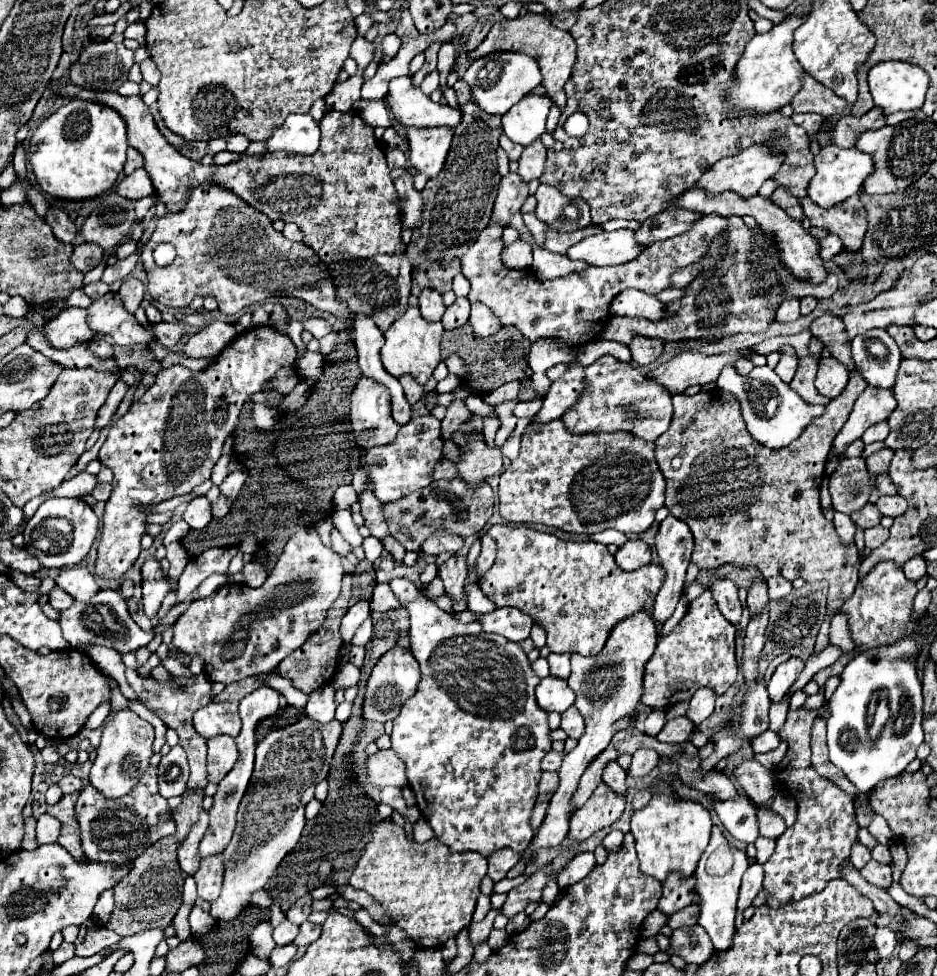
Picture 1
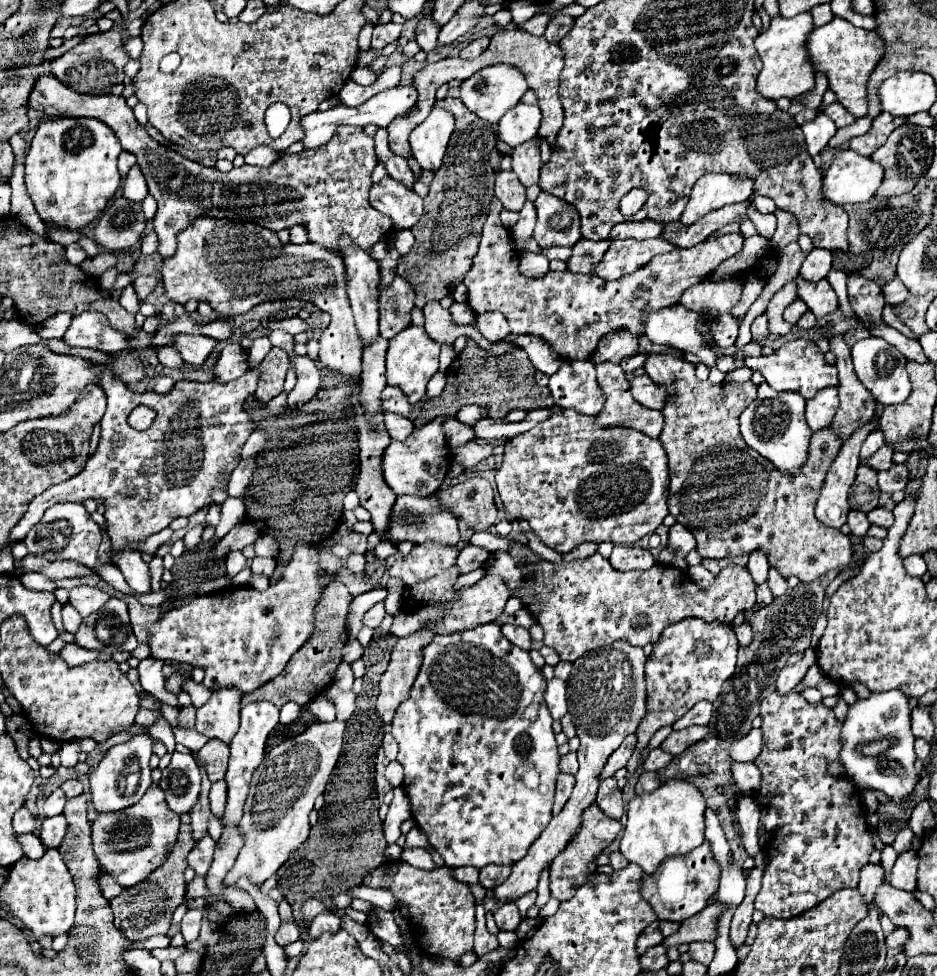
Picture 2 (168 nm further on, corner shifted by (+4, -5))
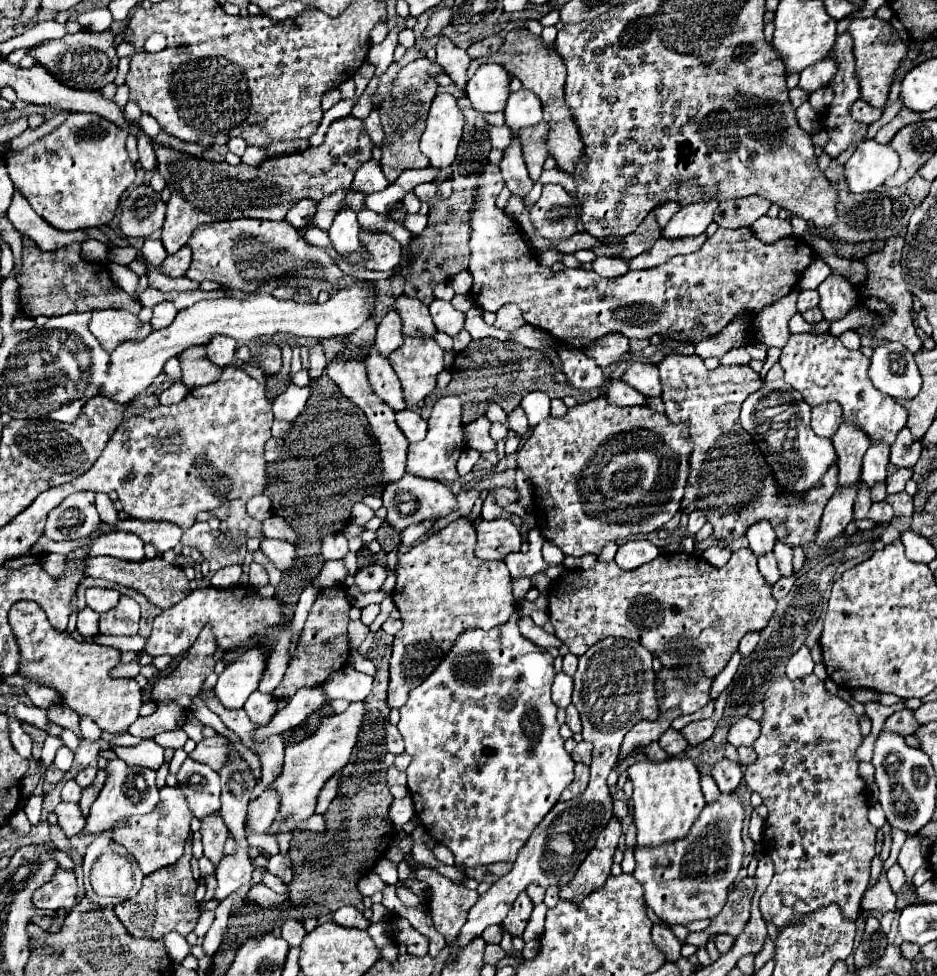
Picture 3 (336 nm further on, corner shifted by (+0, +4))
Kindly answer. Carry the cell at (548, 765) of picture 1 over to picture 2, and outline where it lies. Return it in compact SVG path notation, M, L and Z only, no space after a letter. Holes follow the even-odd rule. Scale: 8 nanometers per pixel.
M570 752L570 754L562 756L562 760L560 760L560 770L562 770L562 772L570 772L570 774L576 774L576 772L578 772L576 752Z

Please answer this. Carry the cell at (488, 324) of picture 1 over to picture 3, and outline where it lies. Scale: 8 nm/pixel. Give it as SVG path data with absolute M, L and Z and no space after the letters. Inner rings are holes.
M508 303L508 305L500 307L500 311L496 311L494 327L502 329L502 331L514 331L514 329L518 329L524 323L526 321L522 317L522 311L516 305L512 305L512 303Z

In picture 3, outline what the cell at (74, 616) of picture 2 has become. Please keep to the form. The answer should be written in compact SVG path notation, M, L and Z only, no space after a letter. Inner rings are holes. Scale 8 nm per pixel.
M84 607L78 611L78 623L76 623L76 629L82 637L92 637L98 633L98 617L96 611L92 611L90 607Z

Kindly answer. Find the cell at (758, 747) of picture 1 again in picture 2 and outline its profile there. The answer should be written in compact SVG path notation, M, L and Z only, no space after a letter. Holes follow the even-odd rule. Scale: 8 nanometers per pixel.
M750 730L750 734L746 734L744 738L736 740L730 746L730 758L734 762L754 762L760 750L762 750L762 732Z

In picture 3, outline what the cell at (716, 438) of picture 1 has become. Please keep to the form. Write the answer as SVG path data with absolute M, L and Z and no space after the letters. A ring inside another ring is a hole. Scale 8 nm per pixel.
M680 353L666 355L658 363L658 371L666 417L672 419L672 423L686 423L690 431L690 475L684 499L680 501L682 509L696 507L698 511L704 511L708 523L714 527L712 535L722 543L732 543L744 537L752 523L766 519L772 523L776 537L792 549L800 547L810 563L816 563L818 559L846 547L844 533L824 547L816 545L816 529L820 527L822 511L838 487L836 463L832 463L832 469L824 473L824 479L820 479L818 487L804 491L804 495L798 495L792 501L786 491L780 491L780 487L776 489L776 481L772 481L772 469L768 467L762 451L740 427L740 405L750 393L756 393L762 387L764 381L760 373L752 371L748 365L720 365L718 369L708 371L698 355Z

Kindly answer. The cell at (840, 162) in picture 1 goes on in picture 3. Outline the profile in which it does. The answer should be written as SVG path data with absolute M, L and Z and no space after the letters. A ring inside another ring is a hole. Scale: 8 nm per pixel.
M874 139L862 141L844 165L844 177L852 193L868 193L880 187L898 169L898 153Z

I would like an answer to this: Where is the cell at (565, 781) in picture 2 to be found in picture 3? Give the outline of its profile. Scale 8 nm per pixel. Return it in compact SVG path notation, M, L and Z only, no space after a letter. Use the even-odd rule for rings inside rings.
M576 765L576 769L574 769L574 781L572 781L572 783L568 785L568 789L562 793L560 801L568 801L568 799L580 795L580 793L586 789L586 785L588 785L588 777L590 777L588 767L586 767L586 765Z

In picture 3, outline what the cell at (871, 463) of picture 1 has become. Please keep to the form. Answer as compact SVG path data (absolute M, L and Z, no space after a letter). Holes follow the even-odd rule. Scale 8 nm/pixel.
M888 465L888 477L886 477L886 489L888 493L900 493L904 491L906 481L910 481L914 475L912 469L908 467L896 467L896 465Z

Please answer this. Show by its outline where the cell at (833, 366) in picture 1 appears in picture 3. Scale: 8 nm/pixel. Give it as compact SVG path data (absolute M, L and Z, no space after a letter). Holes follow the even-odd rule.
M820 403L812 409L810 427L820 437L832 437L842 421L840 403Z

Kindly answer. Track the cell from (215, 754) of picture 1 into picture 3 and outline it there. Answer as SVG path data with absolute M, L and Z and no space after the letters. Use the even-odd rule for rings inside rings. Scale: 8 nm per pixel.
M214 735L210 739L202 739L196 745L196 749L190 753L190 757L196 759L198 763L212 767L214 771L220 771L220 767L224 767L226 759L228 759L228 751L230 751L230 745L228 745L226 737Z

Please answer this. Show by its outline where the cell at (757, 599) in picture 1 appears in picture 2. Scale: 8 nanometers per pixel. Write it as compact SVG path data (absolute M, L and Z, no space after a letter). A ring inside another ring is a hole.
M756 550L756 552L750 554L748 570L750 570L750 574L752 574L752 578L754 578L756 584L762 584L766 580L768 568L770 568L770 564L768 564L768 558L766 558L766 554L762 550Z

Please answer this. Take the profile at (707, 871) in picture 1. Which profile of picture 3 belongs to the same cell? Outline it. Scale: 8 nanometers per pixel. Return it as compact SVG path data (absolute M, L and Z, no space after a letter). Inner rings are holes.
M702 777L700 783L702 783L702 793L706 797L706 803L714 803L720 797L720 789L714 783L714 779L712 777Z

